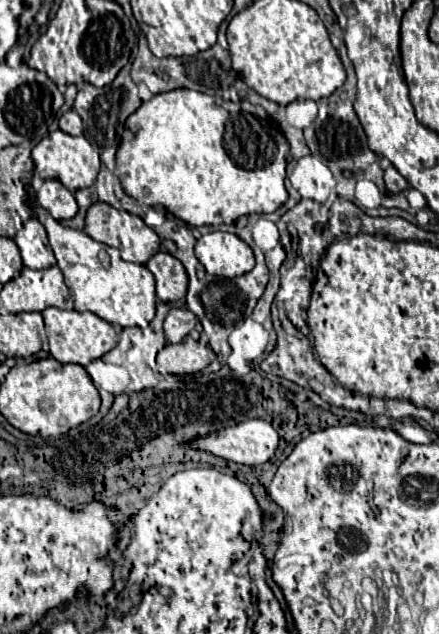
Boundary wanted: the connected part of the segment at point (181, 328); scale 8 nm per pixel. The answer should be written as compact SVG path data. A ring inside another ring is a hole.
M173 307L165 317L165 339L169 343L179 343L195 327L197 317L189 309Z

